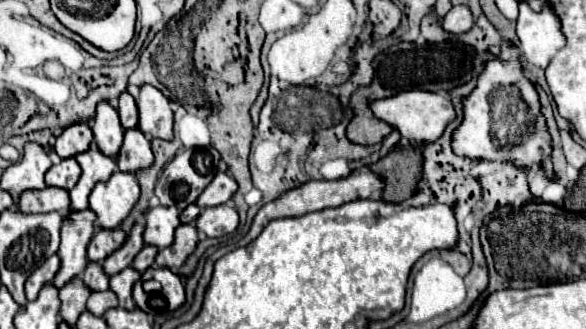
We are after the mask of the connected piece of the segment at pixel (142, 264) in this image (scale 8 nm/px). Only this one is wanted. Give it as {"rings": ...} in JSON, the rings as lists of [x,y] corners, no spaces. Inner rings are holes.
{"rings":[[[144,244],[144,248],[136,254],[132,266],[142,274],[144,270],[148,270],[152,264],[154,264],[154,256],[156,256],[158,248],[156,246],[150,246],[150,244]]]}

